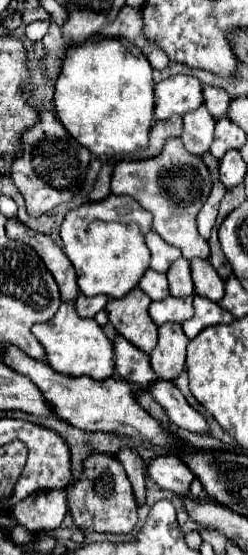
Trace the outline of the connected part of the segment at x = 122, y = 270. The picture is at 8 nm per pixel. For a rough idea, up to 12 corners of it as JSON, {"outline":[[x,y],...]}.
{"outline":[[130,195],[66,213],[84,295],[124,297],[150,267],[150,211]]}

